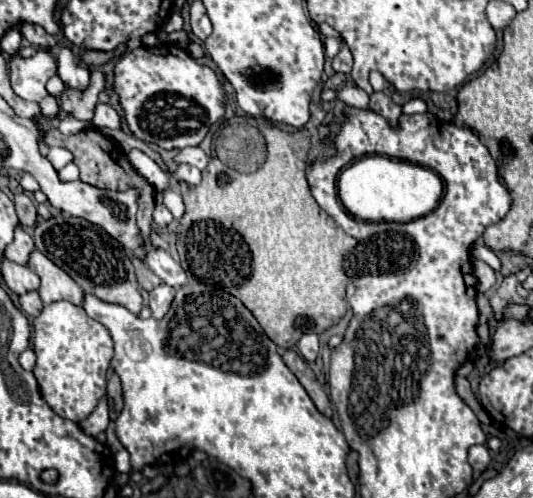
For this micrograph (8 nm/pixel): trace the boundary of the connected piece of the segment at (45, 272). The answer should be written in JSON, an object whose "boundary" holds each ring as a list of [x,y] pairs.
{"boundary":[[[35,249],[31,253],[27,267],[31,271],[35,271],[41,279],[39,297],[45,305],[49,305],[53,301],[61,301],[61,299],[81,305],[83,289],[63,269],[59,269],[53,261],[49,261],[41,251]]]}

